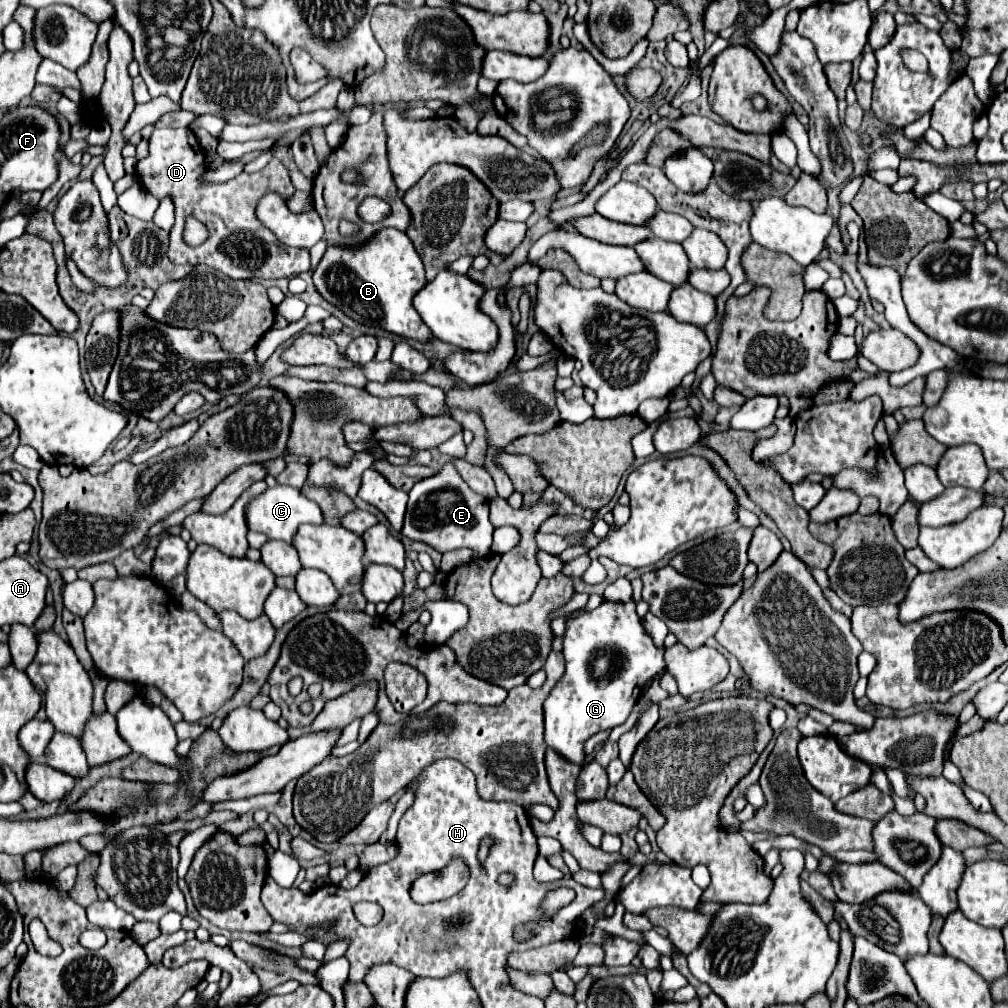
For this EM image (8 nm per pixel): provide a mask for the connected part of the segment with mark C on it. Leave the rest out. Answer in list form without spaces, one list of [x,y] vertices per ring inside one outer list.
[[[275,486],[275,488],[267,488],[245,506],[245,520],[247,520],[249,530],[263,532],[271,540],[291,542],[293,532],[297,532],[299,524],[321,524],[323,514],[321,514],[321,508],[313,500],[301,494],[301,490],[291,488],[291,486]]]

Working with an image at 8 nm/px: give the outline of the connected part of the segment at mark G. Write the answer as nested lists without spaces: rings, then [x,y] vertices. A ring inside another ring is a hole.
[[[605,600],[601,606],[589,612],[581,612],[575,618],[565,622],[563,636],[563,656],[565,656],[565,674],[555,684],[547,700],[543,702],[545,710],[545,742],[555,748],[569,762],[583,764],[585,752],[583,744],[591,736],[603,730],[613,730],[621,726],[633,706],[637,704],[645,682],[667,670],[663,652],[665,648],[657,648],[651,636],[645,632],[641,618],[635,612],[635,604],[617,604]],[[597,648],[617,648],[621,656],[625,656],[625,672],[617,676],[617,680],[609,680],[609,684],[597,684],[597,680],[589,680],[589,656],[597,652]]]

